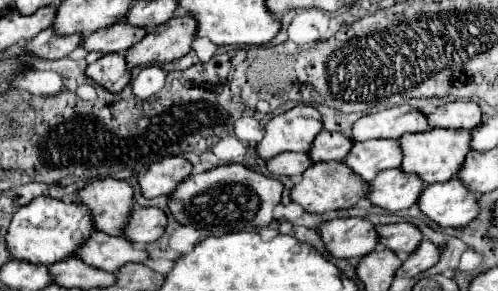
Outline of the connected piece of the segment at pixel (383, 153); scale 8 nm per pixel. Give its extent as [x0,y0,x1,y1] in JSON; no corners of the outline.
[344,140,402,180]

